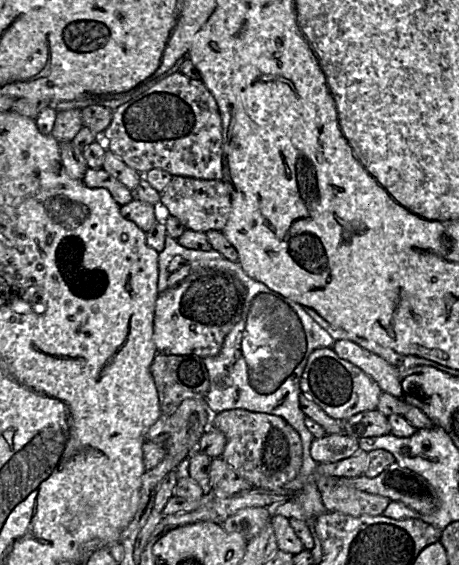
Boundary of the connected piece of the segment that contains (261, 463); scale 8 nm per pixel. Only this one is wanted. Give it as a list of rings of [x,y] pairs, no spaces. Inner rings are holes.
[[[231,409],[213,414],[210,428],[220,430],[226,437],[221,458],[233,468],[238,476],[250,482],[253,488],[281,489],[298,475],[302,465],[302,441],[298,432],[282,417],[245,409]]]

